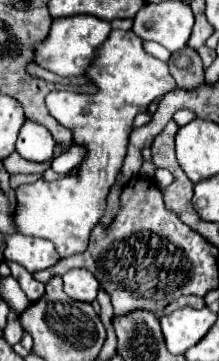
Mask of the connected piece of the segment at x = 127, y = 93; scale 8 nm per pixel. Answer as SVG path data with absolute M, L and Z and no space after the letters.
M114 20L114 28L108 40L96 50L96 58L86 68L90 82L98 84L100 92L94 96L78 96L72 92L50 92L46 106L50 114L72 132L72 144L86 148L84 160L78 164L78 172L70 172L54 182L38 180L24 184L16 190L16 224L26 236L38 236L52 240L62 258L80 254L88 248L90 232L106 212L106 198L110 186L126 158L126 146L132 132L132 122L138 112L148 110L150 102L168 90L176 88L174 78L168 72L168 64L150 56L142 40L130 30L132 20Z

